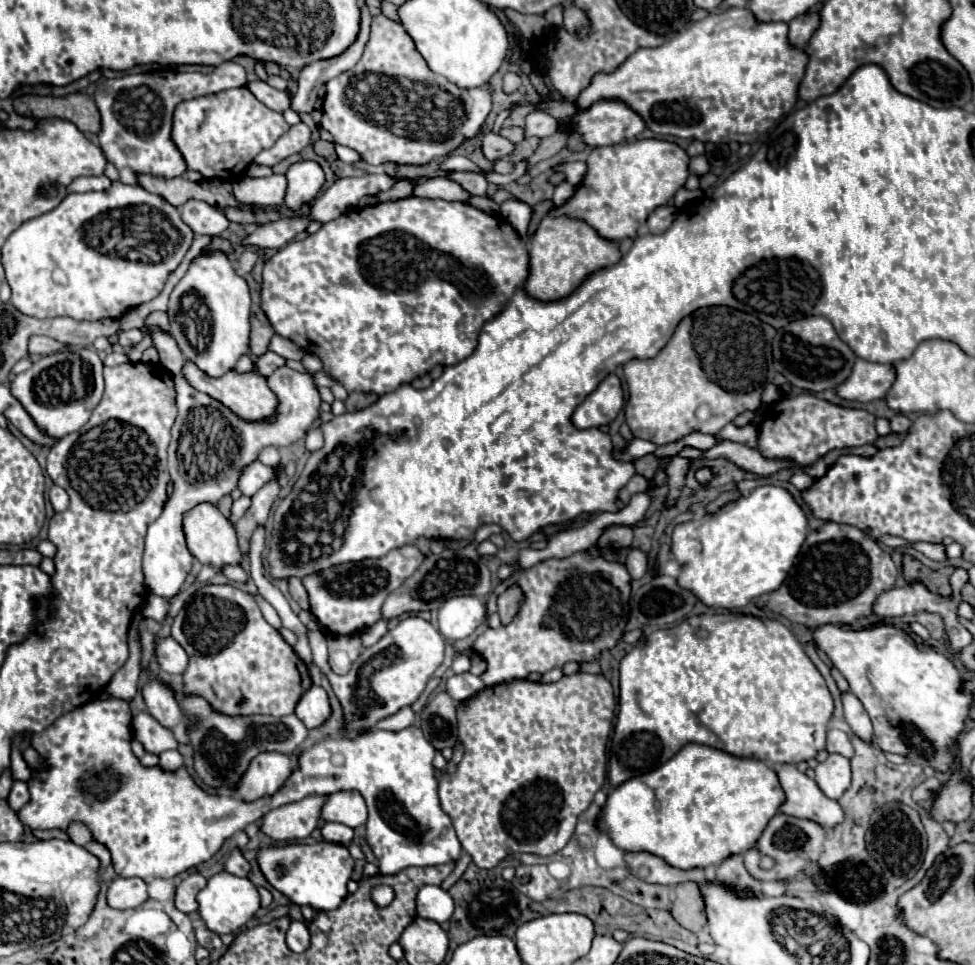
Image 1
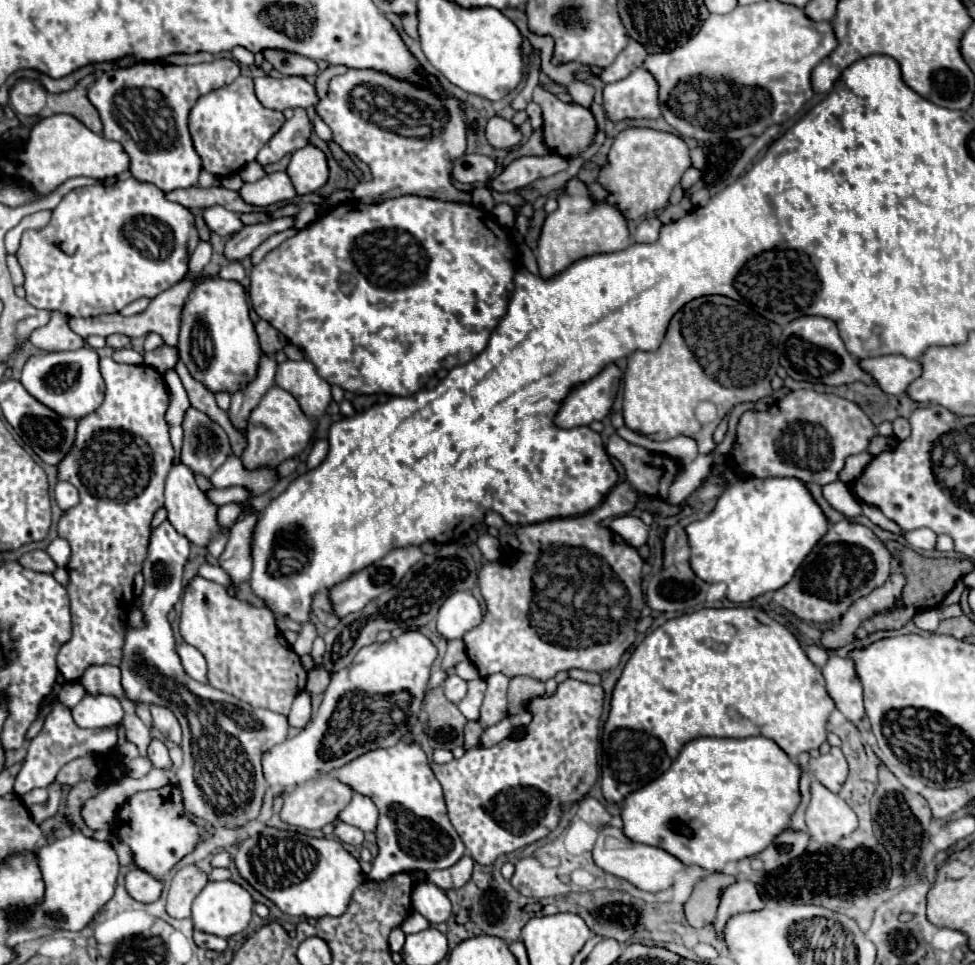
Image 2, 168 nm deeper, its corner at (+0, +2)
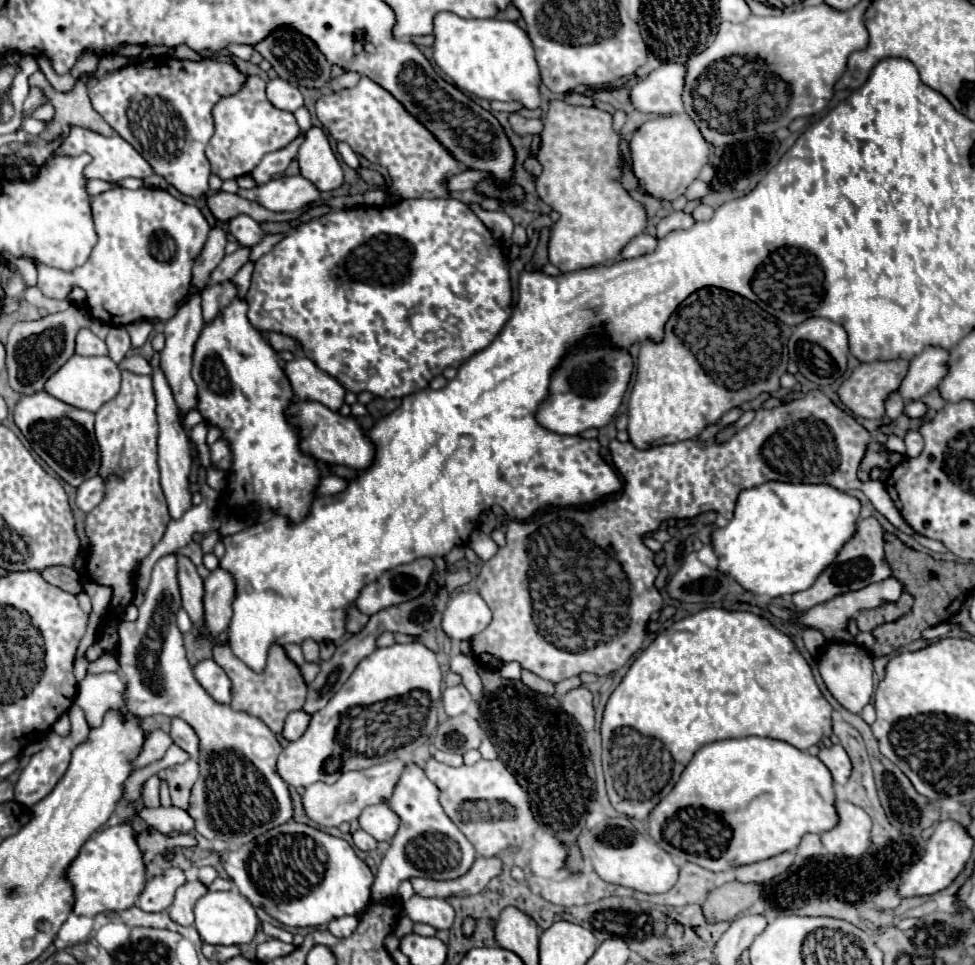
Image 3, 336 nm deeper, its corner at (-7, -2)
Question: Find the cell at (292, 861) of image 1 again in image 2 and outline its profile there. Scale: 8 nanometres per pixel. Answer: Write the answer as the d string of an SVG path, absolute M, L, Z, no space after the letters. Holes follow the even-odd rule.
M263 824L241 844L235 864L239 874L255 890L273 900L281 912L307 918L341 916L347 910L353 890L365 880L359 862L337 840L283 832Z

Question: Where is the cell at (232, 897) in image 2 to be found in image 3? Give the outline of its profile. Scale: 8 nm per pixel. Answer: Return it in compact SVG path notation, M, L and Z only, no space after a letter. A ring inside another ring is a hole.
M208 890L206 896L202 896L198 904L194 906L194 916L196 916L194 926L206 944L222 944L222 946L248 944L252 942L258 930L256 910L238 890L230 890L230 892L210 892Z

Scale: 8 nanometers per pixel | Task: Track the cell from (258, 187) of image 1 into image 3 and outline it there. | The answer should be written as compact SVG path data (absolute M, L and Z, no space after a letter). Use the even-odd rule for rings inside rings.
M290 176L290 178L274 178L266 182L264 186L256 188L239 189L238 196L258 202L268 210L274 212L294 212L308 204L314 204L320 200L322 192L310 184L304 176Z

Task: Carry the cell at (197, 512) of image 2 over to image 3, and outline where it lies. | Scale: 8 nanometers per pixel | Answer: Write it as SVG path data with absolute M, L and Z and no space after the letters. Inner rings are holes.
M154 352L150 358L152 366L152 384L154 384L154 396L156 396L156 416L158 416L158 466L160 466L160 480L162 480L162 490L168 500L170 516L172 518L182 518L182 514L192 506L190 502L190 492L188 492L188 476L192 468L192 456L190 456L190 442L186 436L186 430L180 426L178 420L178 406L174 402L172 390L164 378L164 372L160 368L160 354Z

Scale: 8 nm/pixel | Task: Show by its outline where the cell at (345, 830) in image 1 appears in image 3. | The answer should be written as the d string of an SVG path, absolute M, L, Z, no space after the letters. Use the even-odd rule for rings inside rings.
M358 830L358 832L352 834L352 838L354 838L354 844L356 844L360 850L364 850L364 852L372 852L372 850L376 850L376 840L374 840L368 832Z

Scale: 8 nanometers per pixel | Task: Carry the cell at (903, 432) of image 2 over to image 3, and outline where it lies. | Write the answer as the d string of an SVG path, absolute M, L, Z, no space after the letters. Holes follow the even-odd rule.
M916 430L908 432L908 434L906 434L906 438L904 438L904 442L906 442L908 458L916 458L916 456L922 452L922 448L924 448L924 440L922 440L920 432L916 432Z

